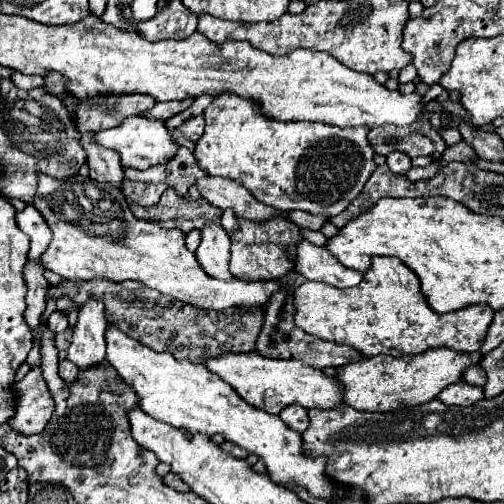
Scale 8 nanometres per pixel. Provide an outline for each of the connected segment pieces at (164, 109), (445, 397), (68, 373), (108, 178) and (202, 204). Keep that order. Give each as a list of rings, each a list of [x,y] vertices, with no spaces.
[[[187,96],[185,100],[179,100],[179,102],[177,102],[177,100],[171,100],[171,102],[157,102],[153,108],[145,110],[143,116],[149,116],[149,118],[163,118],[163,120],[167,120],[167,118],[171,118],[171,116],[183,112],[185,108],[189,108],[191,102],[193,102],[191,96]]]
[[[463,380],[453,384],[453,386],[447,386],[439,396],[437,400],[445,402],[445,404],[455,404],[455,406],[471,406],[479,400],[483,400],[483,388],[477,388],[477,386],[469,386],[465,384]]]
[[[61,360],[61,362],[59,362],[59,374],[61,374],[63,382],[73,384],[73,380],[77,380],[79,368],[77,368],[73,362],[69,362],[69,360]]]
[[[95,132],[89,134],[81,134],[79,142],[87,152],[87,164],[91,168],[91,178],[97,182],[111,182],[113,186],[121,188],[121,180],[123,180],[123,172],[121,172],[121,162],[117,158],[115,150],[105,150],[105,146],[97,146],[97,142],[93,144]]]
[[[167,190],[163,198],[153,206],[139,206],[131,204],[131,212],[139,218],[157,220],[163,228],[179,228],[185,234],[193,228],[203,228],[209,220],[219,222],[221,210],[211,206],[205,198],[193,200],[191,196],[179,196],[175,190]]]

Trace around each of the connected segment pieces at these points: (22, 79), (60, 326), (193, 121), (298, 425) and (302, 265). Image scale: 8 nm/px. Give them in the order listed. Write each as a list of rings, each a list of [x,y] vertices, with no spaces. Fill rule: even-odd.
[[[13,74],[11,80],[15,82],[17,88],[23,88],[23,90],[29,90],[29,88],[35,88],[35,86],[43,86],[43,80],[41,76],[27,76],[27,74]]]
[[[55,310],[53,314],[49,316],[48,326],[55,332],[61,332],[61,330],[65,330],[67,326],[69,326],[69,320],[67,320],[67,314],[63,312],[63,310]]]
[[[193,116],[193,118],[189,118],[185,124],[181,124],[181,126],[179,126],[179,130],[183,132],[183,136],[185,136],[185,138],[189,138],[189,140],[197,142],[197,140],[201,138],[201,134],[203,134],[203,126],[205,126],[203,116]]]
[[[287,406],[285,410],[281,410],[281,420],[289,426],[289,428],[293,428],[293,430],[297,430],[297,432],[303,432],[307,426],[309,426],[309,418],[307,418],[307,410],[305,408],[301,408],[301,406]]]
[[[301,240],[295,246],[295,258],[293,258],[293,270],[301,274],[307,280],[325,282],[335,288],[349,288],[357,286],[363,278],[361,272],[351,270],[347,266],[341,266],[325,248],[313,246],[307,240]]]

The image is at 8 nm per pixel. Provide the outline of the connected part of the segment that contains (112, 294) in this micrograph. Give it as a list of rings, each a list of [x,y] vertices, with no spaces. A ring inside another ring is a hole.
[[[63,280],[59,286],[49,290],[53,298],[67,294],[81,306],[87,298],[95,296],[105,300],[107,320],[117,326],[127,336],[139,340],[157,352],[171,352],[177,360],[189,360],[203,364],[209,358],[219,358],[223,354],[241,354],[253,352],[255,340],[263,326],[263,310],[245,310],[245,308],[229,308],[229,310],[199,310],[191,304],[177,302],[175,298],[165,298],[157,290],[139,288],[139,290],[121,290],[117,284],[107,280],[91,280],[91,282],[71,282]]]

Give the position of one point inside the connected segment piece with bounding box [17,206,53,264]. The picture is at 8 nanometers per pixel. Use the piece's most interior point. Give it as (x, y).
(30, 221)

